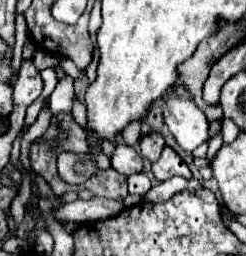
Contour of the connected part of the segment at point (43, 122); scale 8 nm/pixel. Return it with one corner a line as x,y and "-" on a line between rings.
47,99
43,102
43,107
39,113
39,116
34,124
32,124
21,140
21,153
20,160
25,169
31,170
29,162
29,147
30,144
40,137
49,127
52,112
50,107
47,105

